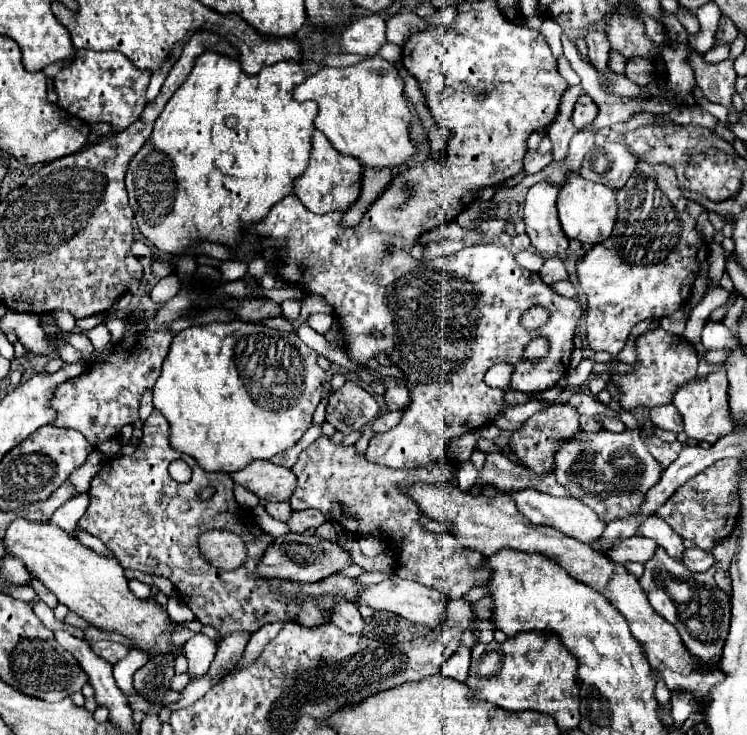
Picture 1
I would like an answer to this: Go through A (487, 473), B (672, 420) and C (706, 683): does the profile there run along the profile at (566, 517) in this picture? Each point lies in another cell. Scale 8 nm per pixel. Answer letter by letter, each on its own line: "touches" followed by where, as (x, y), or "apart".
A: touches (543, 492)
B: apart
C: touches (545, 524)

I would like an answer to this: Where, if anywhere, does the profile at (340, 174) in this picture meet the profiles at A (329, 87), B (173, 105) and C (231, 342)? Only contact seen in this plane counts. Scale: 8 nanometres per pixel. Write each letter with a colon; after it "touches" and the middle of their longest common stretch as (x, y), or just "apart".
A: touches (336, 149)
B: touches (308, 161)
C: apart

